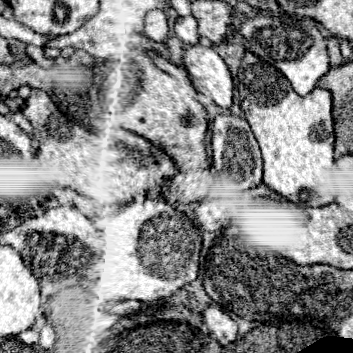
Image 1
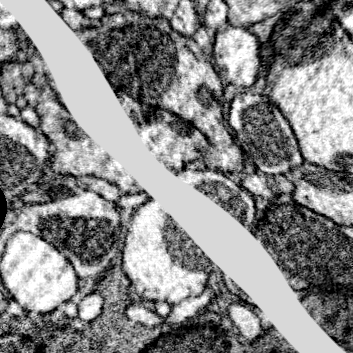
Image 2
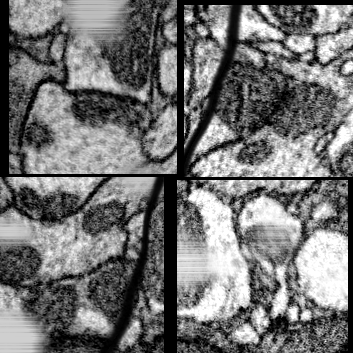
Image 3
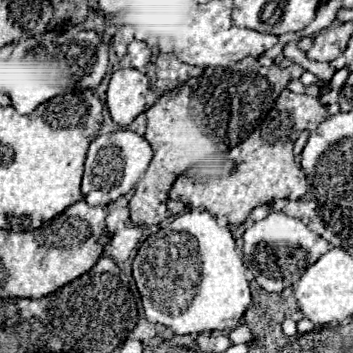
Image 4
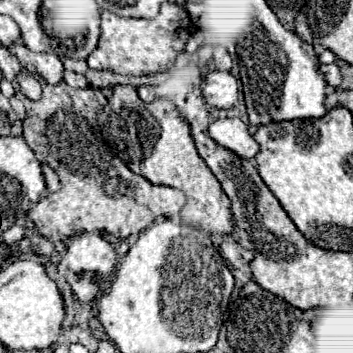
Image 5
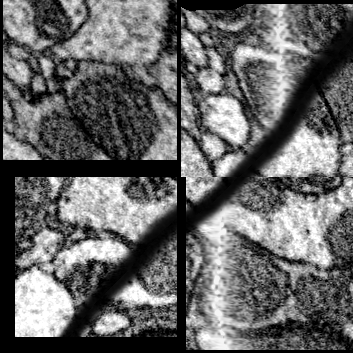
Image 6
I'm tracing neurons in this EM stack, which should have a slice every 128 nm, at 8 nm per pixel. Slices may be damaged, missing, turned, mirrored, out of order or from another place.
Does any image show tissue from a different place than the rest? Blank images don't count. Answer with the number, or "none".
none

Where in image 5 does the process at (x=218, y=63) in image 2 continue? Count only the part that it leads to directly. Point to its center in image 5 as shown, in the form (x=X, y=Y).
(x=220, y=90)

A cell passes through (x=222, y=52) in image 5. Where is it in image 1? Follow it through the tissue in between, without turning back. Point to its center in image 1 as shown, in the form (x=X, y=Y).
(x=187, y=30)

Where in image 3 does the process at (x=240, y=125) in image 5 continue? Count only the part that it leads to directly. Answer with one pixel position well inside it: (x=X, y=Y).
(x=160, y=142)

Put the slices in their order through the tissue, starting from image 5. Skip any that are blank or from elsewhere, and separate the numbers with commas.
5, 3, 6, 4, 1, 2

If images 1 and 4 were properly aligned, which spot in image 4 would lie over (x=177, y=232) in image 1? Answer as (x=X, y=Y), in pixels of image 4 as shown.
(x=156, y=253)

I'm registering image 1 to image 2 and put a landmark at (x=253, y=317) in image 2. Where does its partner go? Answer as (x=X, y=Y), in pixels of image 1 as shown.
(x=235, y=320)

